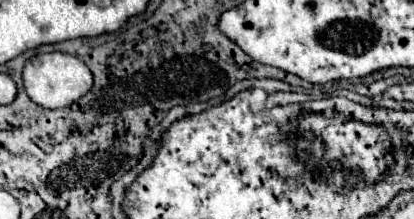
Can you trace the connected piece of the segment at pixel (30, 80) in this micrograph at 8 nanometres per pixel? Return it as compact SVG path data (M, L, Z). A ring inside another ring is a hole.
M40 53L32 57L24 67L24 89L28 97L46 109L66 109L72 103L76 103L80 97L84 97L94 83L92 71L74 55L68 53Z

